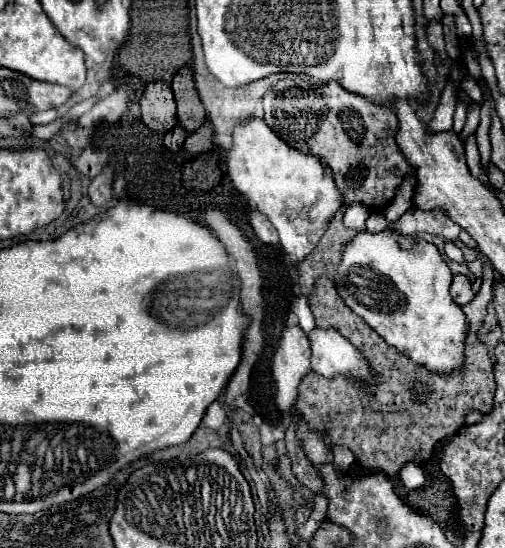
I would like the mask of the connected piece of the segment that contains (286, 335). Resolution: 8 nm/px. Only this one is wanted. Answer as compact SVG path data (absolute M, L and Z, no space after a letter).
M294 325L282 333L280 345L272 359L272 375L276 379L276 403L282 411L290 411L296 399L300 379L310 371L310 345L306 333Z

